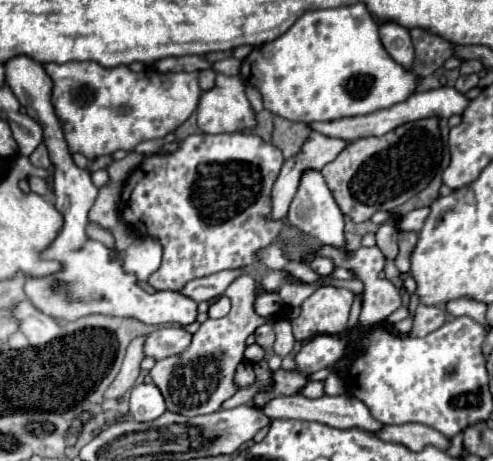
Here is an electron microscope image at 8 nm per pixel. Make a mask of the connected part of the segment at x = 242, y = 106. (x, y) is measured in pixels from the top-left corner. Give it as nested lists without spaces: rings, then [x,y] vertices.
[[[217,73],[215,85],[201,93],[197,105],[197,125],[203,133],[235,133],[247,127],[255,127],[255,113],[245,97],[245,83],[239,75]]]

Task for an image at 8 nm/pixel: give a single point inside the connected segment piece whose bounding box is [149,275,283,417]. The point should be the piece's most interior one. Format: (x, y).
(197, 381)

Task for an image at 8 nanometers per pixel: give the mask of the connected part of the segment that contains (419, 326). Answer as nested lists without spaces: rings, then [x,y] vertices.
[[[419,305],[415,311],[415,321],[411,329],[411,337],[425,337],[439,329],[445,323],[445,311],[437,305]]]

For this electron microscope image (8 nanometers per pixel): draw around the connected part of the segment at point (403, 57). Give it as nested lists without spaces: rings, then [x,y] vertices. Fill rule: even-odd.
[[[383,23],[379,27],[381,43],[387,49],[387,53],[403,67],[411,69],[413,63],[413,43],[409,37],[409,29],[397,25],[397,23]]]

